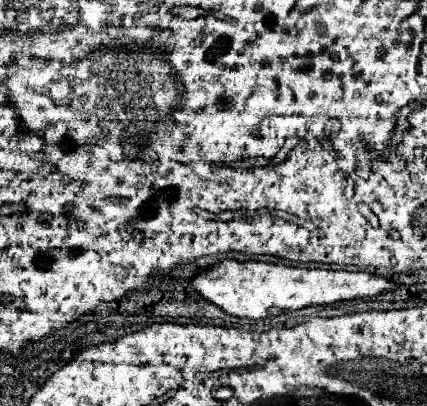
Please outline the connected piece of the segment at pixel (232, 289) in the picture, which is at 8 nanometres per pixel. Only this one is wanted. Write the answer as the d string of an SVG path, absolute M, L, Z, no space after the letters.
M226 259L208 271L200 271L192 281L202 297L218 305L230 315L264 319L272 311L294 311L310 305L330 305L336 301L348 301L356 297L376 297L386 291L398 289L398 283L360 271L326 271L326 269L302 269L290 265L270 265L260 261L232 261Z

